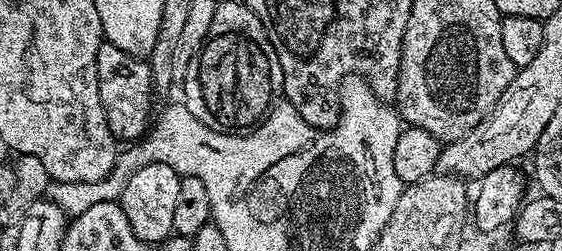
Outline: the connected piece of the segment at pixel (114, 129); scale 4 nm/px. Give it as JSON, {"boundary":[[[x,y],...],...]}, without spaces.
{"boundary":[[[101,43],[96,60],[98,91],[110,131],[121,142],[135,143],[148,133],[152,115],[152,72],[147,60],[130,55],[118,47]]]}

